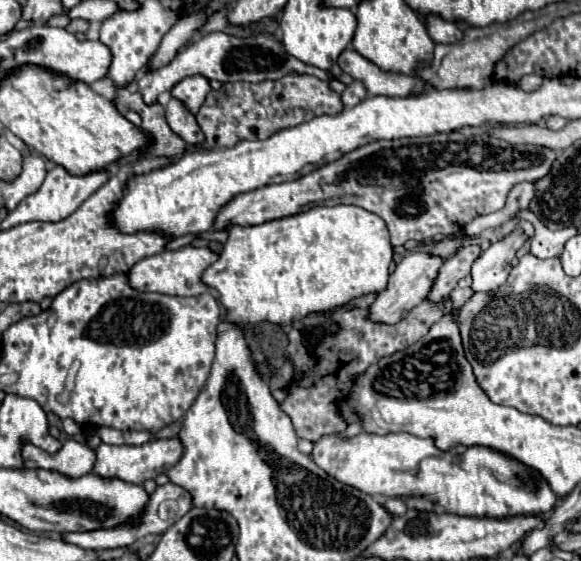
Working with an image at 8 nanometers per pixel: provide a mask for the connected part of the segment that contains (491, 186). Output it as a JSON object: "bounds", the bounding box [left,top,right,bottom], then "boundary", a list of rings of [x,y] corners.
{"bounds":[213,132,555,246],"boundary":[[[459,132],[431,134],[425,138],[401,138],[401,140],[377,140],[365,144],[343,158],[325,164],[293,182],[269,184],[245,194],[235,196],[217,216],[213,228],[223,228],[225,224],[253,226],[275,218],[285,218],[299,214],[317,204],[353,204],[361,206],[377,216],[381,216],[391,232],[391,244],[403,246],[407,240],[425,240],[437,234],[453,234],[463,230],[473,218],[481,214],[497,212],[505,206],[507,194],[519,182],[537,182],[549,174],[555,162],[555,150],[545,146],[513,146],[505,140],[491,136],[463,136]]]}

